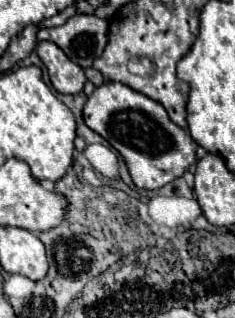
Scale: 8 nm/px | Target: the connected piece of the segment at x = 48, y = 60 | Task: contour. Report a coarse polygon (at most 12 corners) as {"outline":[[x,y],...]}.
{"outline":[[38,42],[56,92],[78,94],[84,70],[54,42]]}

